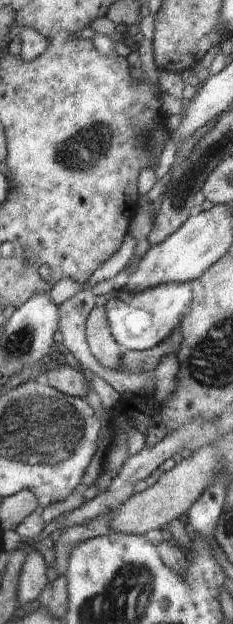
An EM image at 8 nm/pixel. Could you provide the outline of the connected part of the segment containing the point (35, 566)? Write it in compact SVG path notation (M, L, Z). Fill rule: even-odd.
M34 550L27 556L27 562L21 568L19 586L17 586L17 600L20 606L28 606L40 598L42 590L49 583L47 568L39 551Z

